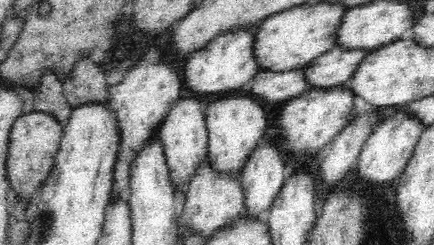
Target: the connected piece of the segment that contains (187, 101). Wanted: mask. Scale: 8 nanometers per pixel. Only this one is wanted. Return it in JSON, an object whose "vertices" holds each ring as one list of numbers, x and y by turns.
{"vertices":[[194,93,190,96,181,96,162,121,159,136,164,144,170,179,174,181,179,191,185,193,199,162,207,157,207,148,209,146,206,111,204,111,204,102,200,99,200,95]]}

